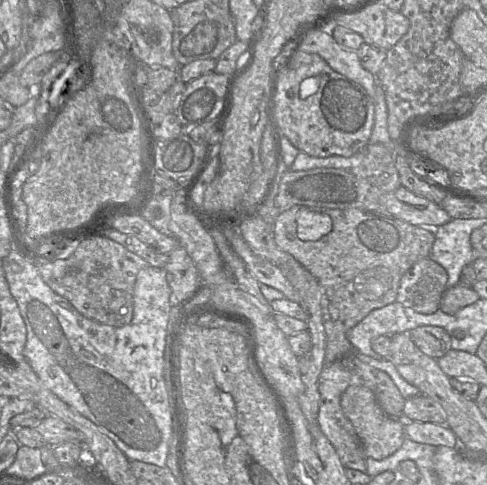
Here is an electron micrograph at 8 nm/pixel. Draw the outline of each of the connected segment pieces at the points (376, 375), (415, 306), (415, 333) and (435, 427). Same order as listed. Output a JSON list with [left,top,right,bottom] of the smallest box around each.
[[317,353,405,467],[397,256,448,314],[409,326,451,359],[404,421,459,447]]

